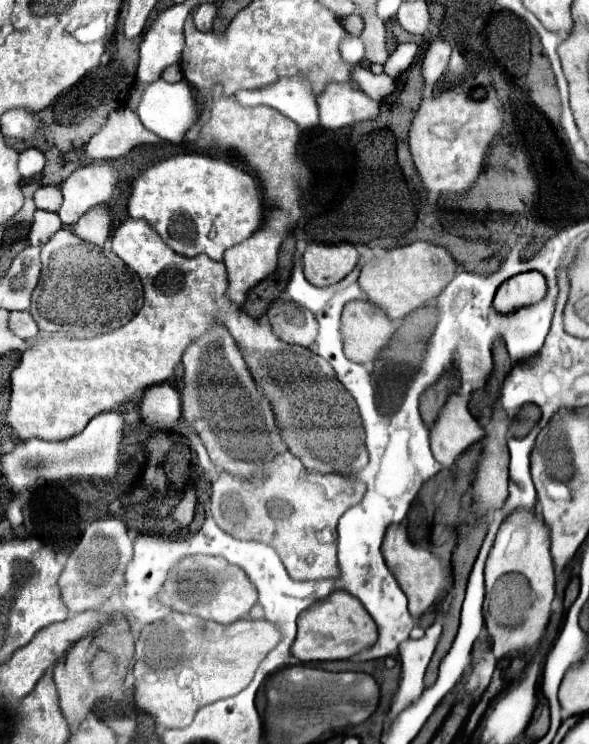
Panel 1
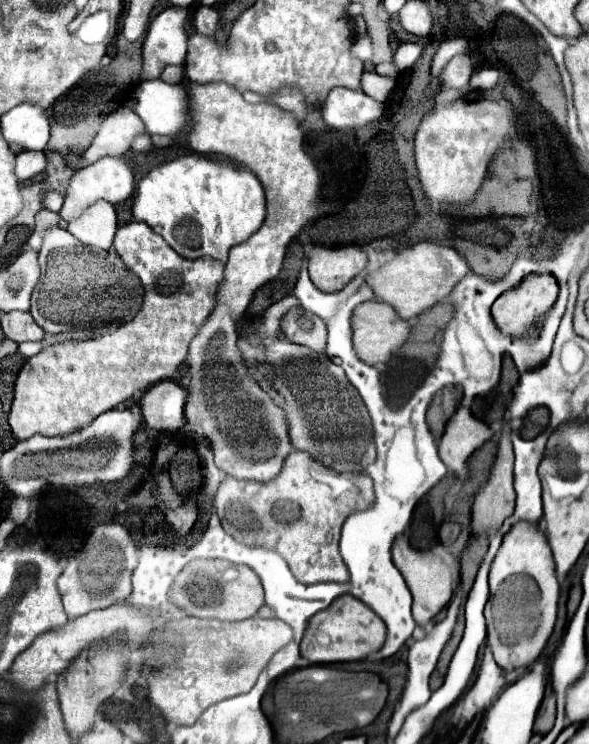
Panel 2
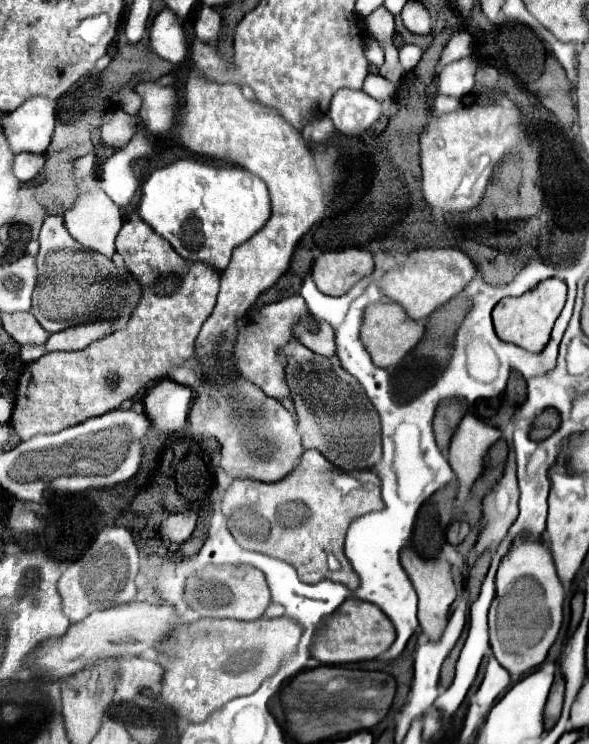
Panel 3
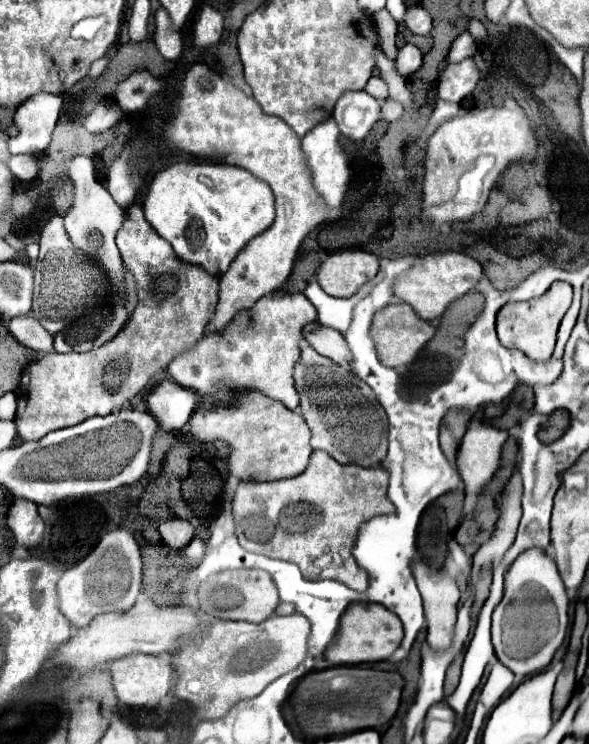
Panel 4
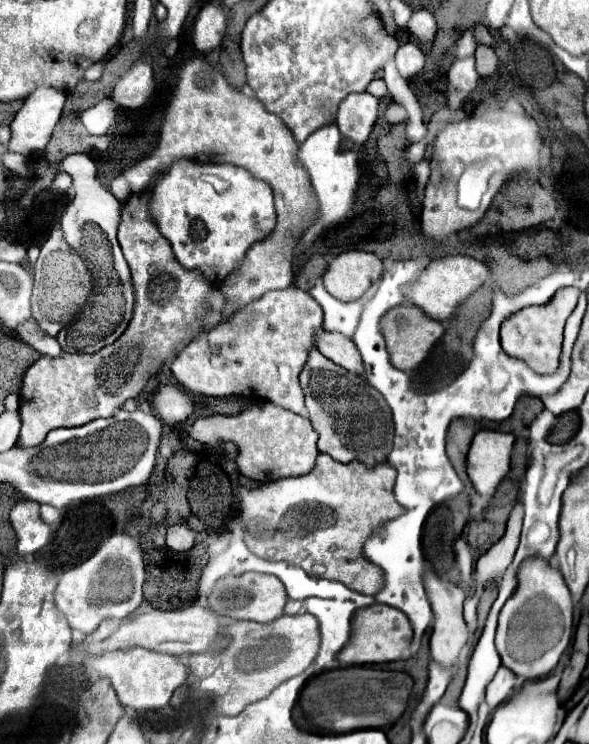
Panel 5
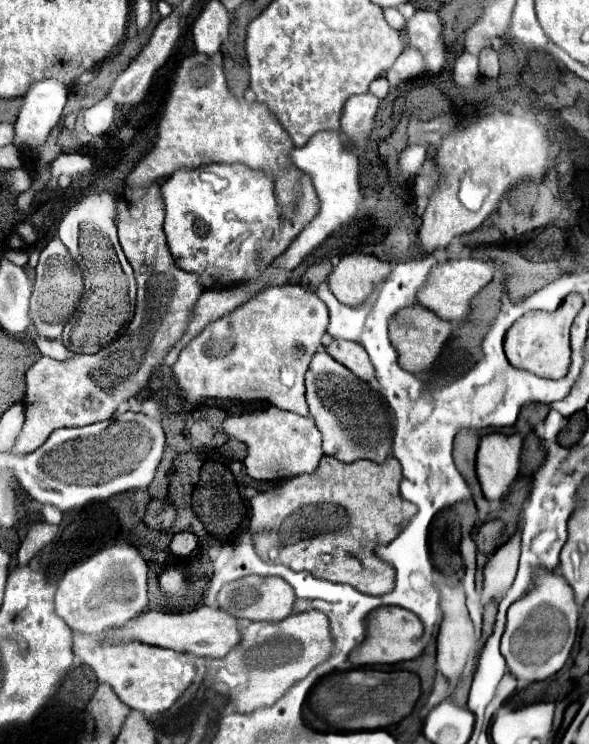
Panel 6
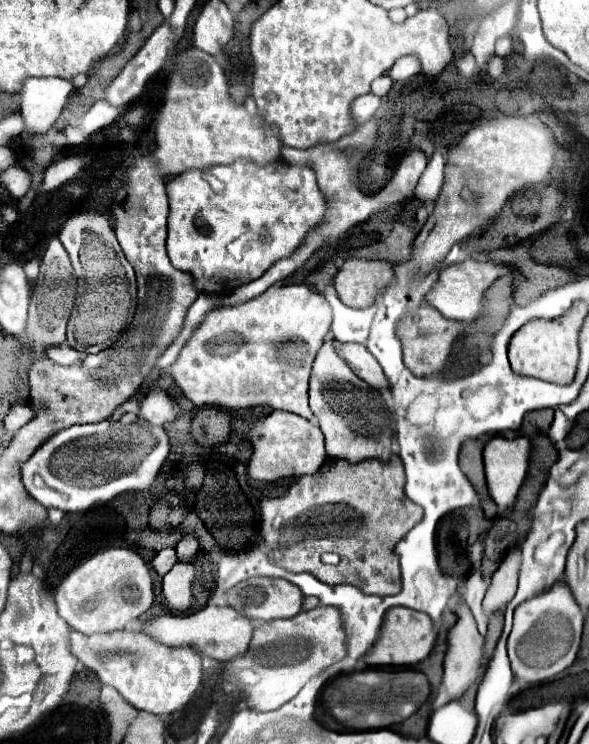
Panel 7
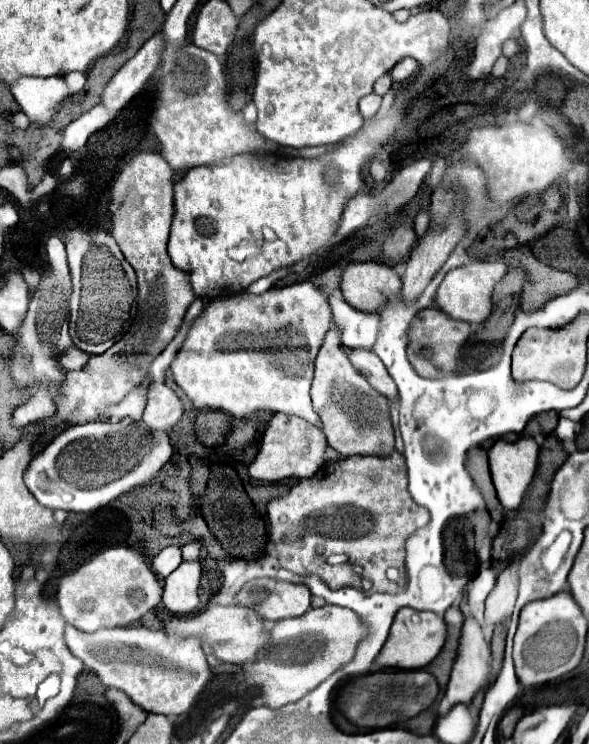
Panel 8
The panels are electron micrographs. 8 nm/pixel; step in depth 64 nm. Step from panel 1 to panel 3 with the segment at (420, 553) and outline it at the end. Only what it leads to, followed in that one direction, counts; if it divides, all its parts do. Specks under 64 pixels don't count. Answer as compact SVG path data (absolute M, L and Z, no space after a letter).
M404 548L400 552L400 564L406 570L416 594L418 594L418 622L422 632L430 638L430 640L438 640L440 632L448 620L448 608L456 598L456 588L454 588L454 580L452 580L452 572L450 572L450 564L442 558L420 558L418 554L414 554L410 548Z

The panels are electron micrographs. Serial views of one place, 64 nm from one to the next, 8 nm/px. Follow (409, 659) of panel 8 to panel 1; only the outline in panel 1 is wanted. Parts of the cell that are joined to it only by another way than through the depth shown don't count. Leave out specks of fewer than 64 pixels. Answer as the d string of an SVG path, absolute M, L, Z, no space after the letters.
M336 590L324 600L318 600L308 610L304 610L298 616L298 634L292 642L292 656L300 662L312 662L312 660L344 660L354 654L358 654L364 648L370 648L376 642L376 624L372 624L372 618L368 612L364 612L364 606L360 600L352 598L344 590Z

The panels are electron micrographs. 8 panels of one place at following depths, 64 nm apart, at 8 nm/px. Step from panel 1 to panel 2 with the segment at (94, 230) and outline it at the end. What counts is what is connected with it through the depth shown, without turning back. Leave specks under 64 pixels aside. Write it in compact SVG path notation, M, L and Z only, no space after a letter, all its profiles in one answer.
M100 200L88 206L80 218L68 222L68 232L80 242L108 250L116 234L116 210L112 204Z

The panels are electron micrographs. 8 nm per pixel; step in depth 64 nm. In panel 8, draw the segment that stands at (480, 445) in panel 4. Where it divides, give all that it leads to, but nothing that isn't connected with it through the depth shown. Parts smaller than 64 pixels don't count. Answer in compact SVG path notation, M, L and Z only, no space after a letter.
M520 438L516 442L506 442L506 440L496 440L494 446L488 450L488 464L490 464L490 476L492 484L496 488L496 496L500 504L506 510L516 510L524 498L524 492L534 476L536 470L536 460L538 460L538 444L534 438Z

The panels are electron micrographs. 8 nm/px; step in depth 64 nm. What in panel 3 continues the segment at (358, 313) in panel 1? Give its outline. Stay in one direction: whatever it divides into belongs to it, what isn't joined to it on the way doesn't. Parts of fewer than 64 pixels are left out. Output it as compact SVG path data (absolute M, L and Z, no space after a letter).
M394 302L370 304L364 310L362 326L360 326L360 340L362 340L364 348L368 350L372 362L380 368L388 368L388 366L398 364L418 344L422 334L424 334L424 326L418 324L416 320L410 320L406 316L406 312L402 310L402 306L398 306Z

